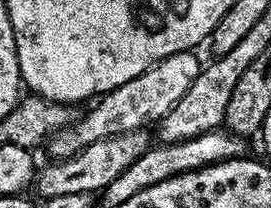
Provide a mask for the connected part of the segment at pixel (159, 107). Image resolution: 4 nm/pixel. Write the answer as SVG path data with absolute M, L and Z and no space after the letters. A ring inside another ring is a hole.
M191 50L178 52L174 56L166 56L166 60L146 68L142 76L134 76L134 80L126 80L126 84L103 95L95 103L97 106L81 122L80 119L73 121L72 125L56 131L51 138L47 139L46 150L52 153L53 159L69 158L82 148L103 138L147 127L148 121L152 121L152 124L159 123L160 119L166 116L166 112L170 112L170 108L174 108L174 104L178 104L178 100L186 96L186 88L190 88L190 84L198 80L202 62L199 62L196 56Z

